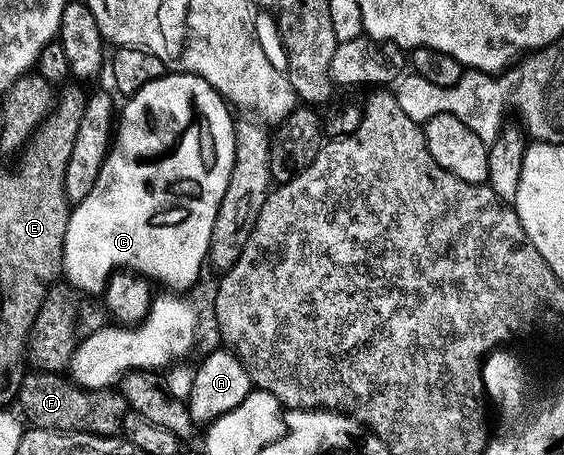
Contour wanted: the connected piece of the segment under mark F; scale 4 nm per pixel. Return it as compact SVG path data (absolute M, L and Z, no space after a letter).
M27 371L18 391L17 407L22 407L21 415L36 428L47 428L53 432L91 432L93 436L118 436L128 411L126 400L121 391L109 388L79 388L65 375L57 372Z

